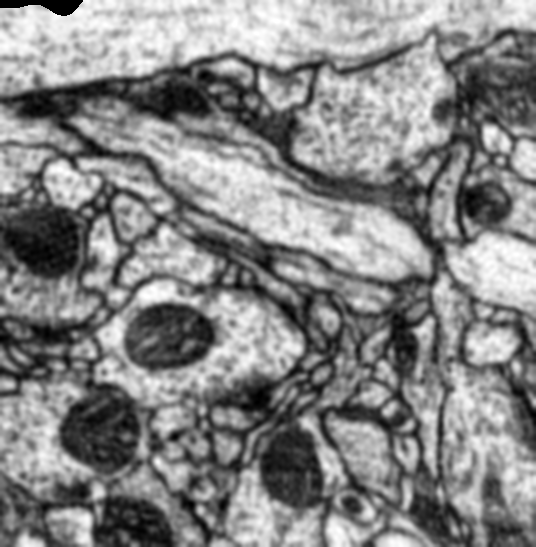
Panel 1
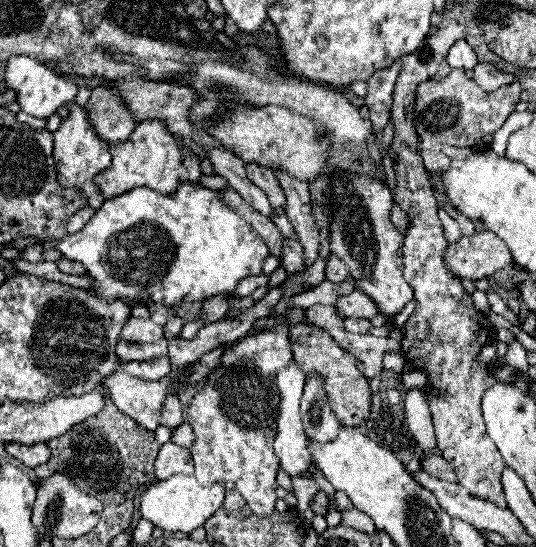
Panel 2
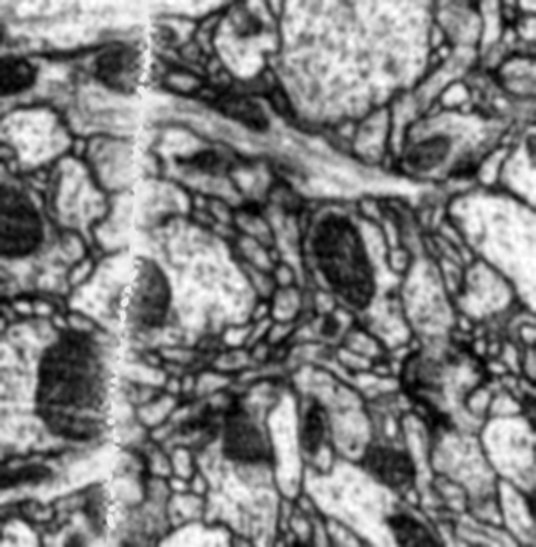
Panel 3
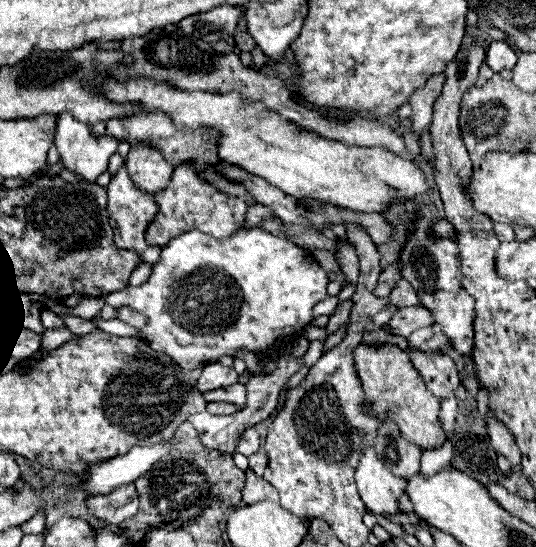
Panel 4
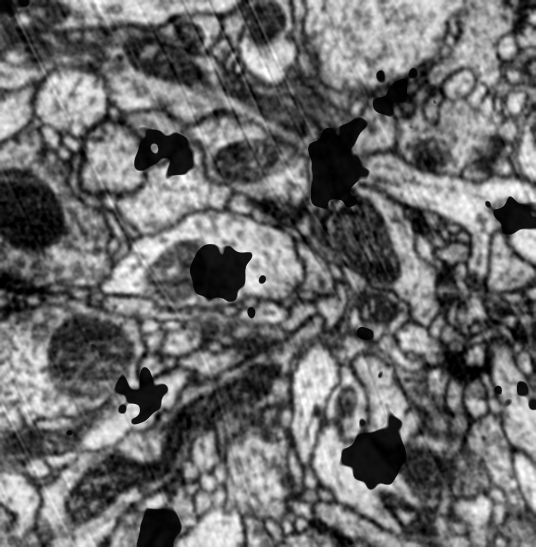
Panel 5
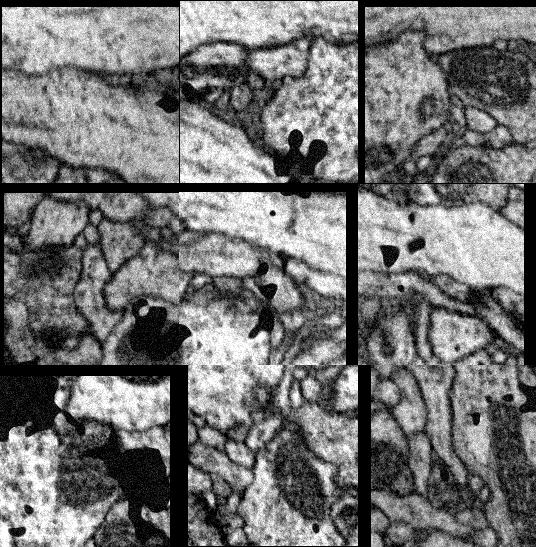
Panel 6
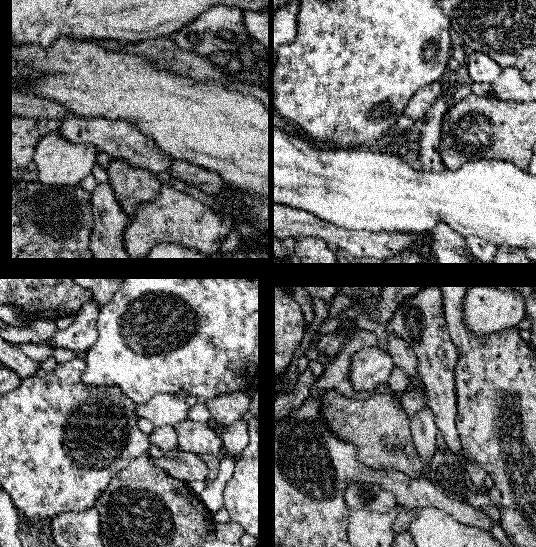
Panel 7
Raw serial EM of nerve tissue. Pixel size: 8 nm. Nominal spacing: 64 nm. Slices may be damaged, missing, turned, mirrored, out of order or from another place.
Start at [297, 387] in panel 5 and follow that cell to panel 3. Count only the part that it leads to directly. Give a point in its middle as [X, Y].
[283, 422]

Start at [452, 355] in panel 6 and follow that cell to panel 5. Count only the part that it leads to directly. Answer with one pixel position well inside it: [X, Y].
[509, 274]

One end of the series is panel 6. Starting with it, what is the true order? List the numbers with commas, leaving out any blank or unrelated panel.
6, 7, 1, 4, 2, 3, 5

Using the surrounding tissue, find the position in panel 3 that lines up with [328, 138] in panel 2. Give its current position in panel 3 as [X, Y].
[321, 187]

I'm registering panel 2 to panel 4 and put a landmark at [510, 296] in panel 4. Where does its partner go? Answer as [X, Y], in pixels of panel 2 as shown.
[445, 297]

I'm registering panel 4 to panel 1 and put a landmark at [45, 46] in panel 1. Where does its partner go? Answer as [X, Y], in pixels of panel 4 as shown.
[39, 2]

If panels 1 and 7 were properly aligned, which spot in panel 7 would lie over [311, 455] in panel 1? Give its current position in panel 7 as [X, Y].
[322, 443]

